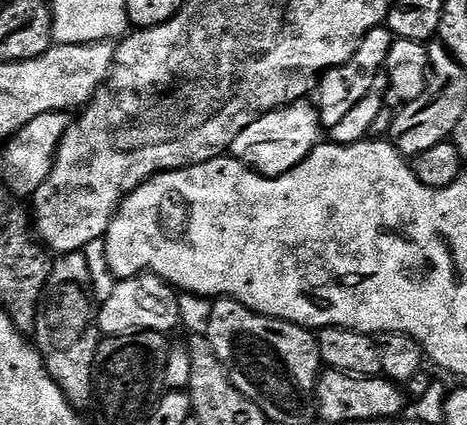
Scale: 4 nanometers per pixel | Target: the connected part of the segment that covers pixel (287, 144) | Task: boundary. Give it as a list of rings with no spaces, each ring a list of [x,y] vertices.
[[[312,103],[287,104],[251,122],[251,126],[247,126],[247,130],[235,138],[231,155],[234,160],[246,164],[261,176],[282,176],[308,158],[319,143],[317,135],[321,131],[323,132],[323,125]]]

